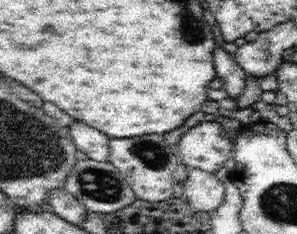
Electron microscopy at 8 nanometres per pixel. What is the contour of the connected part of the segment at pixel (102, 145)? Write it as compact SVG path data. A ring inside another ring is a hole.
M75 122L67 129L70 131L80 156L98 161L108 160L110 155L108 138L103 132L87 126L85 122Z

